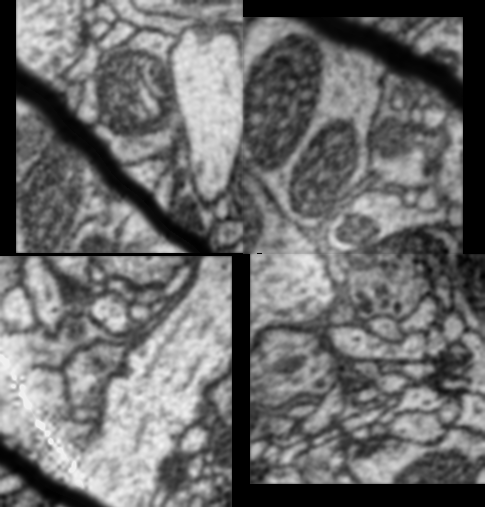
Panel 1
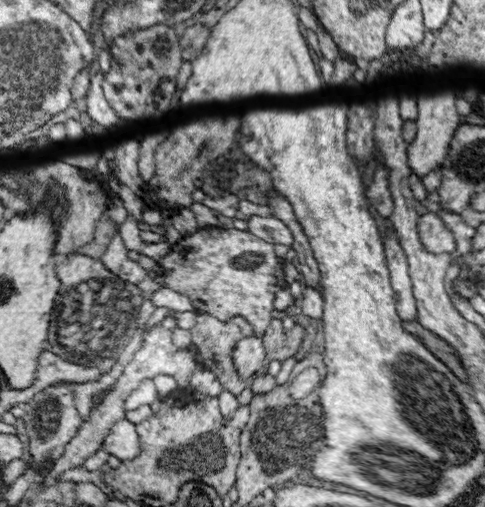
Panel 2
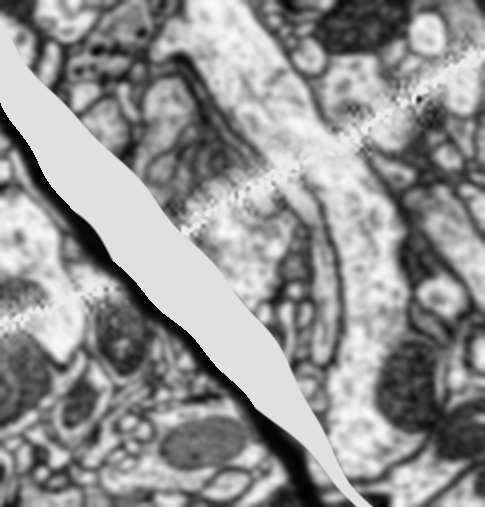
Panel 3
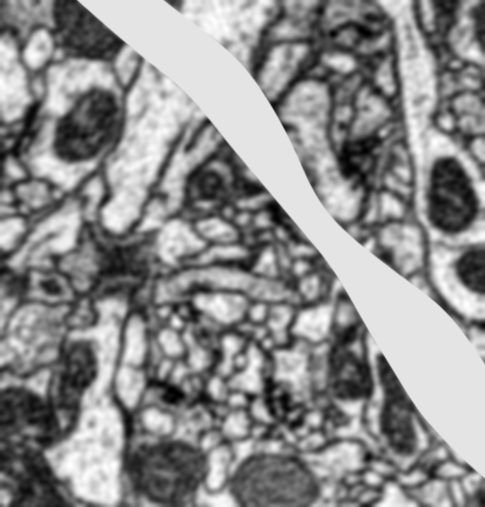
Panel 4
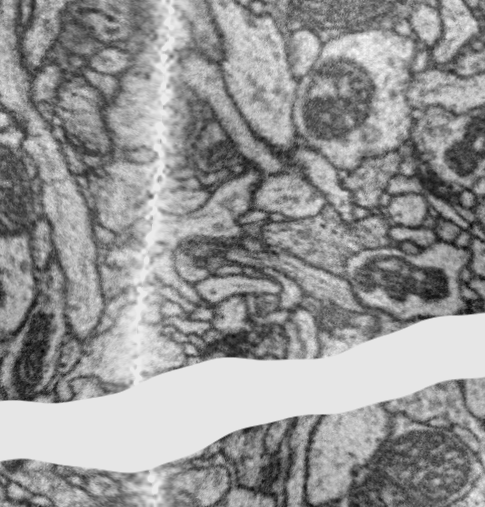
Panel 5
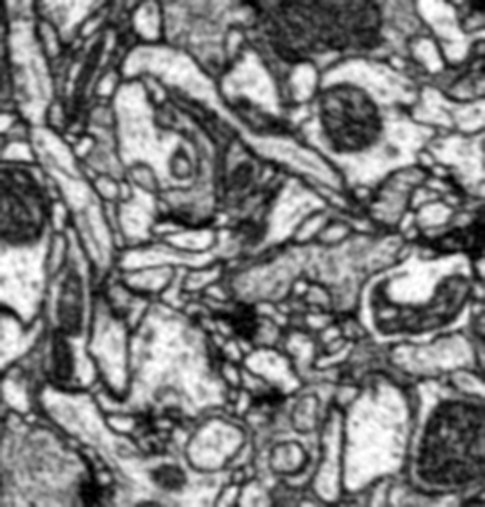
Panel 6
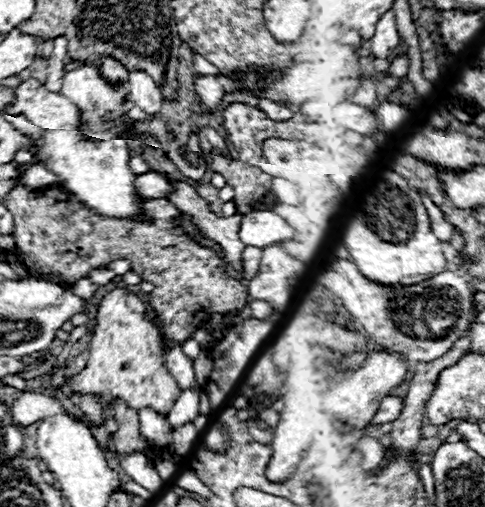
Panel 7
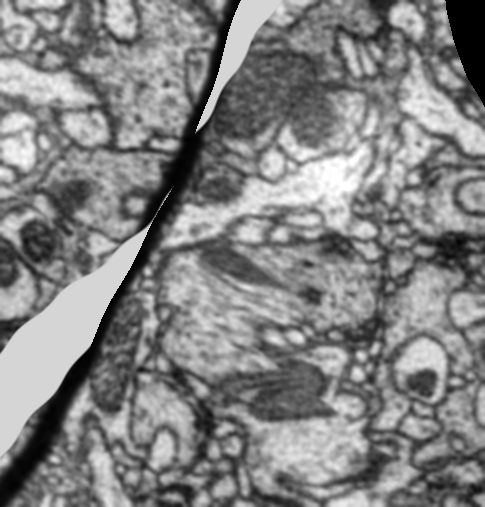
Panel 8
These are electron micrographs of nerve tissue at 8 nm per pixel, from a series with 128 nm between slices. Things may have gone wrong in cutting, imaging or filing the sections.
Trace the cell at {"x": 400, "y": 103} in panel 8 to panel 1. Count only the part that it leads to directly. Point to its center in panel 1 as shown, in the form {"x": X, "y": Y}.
{"x": 14, "y": 307}

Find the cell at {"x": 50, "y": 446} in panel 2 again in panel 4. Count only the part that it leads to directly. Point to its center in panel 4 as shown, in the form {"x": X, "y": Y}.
{"x": 391, "y": 420}

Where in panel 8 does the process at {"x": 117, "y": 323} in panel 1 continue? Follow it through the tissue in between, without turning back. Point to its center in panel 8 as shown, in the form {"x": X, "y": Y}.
{"x": 272, "y": 163}

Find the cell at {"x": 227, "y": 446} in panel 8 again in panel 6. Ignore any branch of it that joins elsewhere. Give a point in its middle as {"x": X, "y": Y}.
{"x": 275, "y": 369}

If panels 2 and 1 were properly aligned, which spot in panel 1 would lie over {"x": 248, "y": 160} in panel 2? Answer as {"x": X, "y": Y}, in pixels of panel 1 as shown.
{"x": 202, "y": 425}

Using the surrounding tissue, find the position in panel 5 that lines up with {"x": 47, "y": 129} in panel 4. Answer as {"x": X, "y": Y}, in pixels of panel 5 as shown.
{"x": 383, "y": 98}

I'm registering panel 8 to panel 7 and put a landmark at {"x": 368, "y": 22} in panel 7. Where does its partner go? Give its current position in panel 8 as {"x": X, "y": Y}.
{"x": 32, "y": 23}

